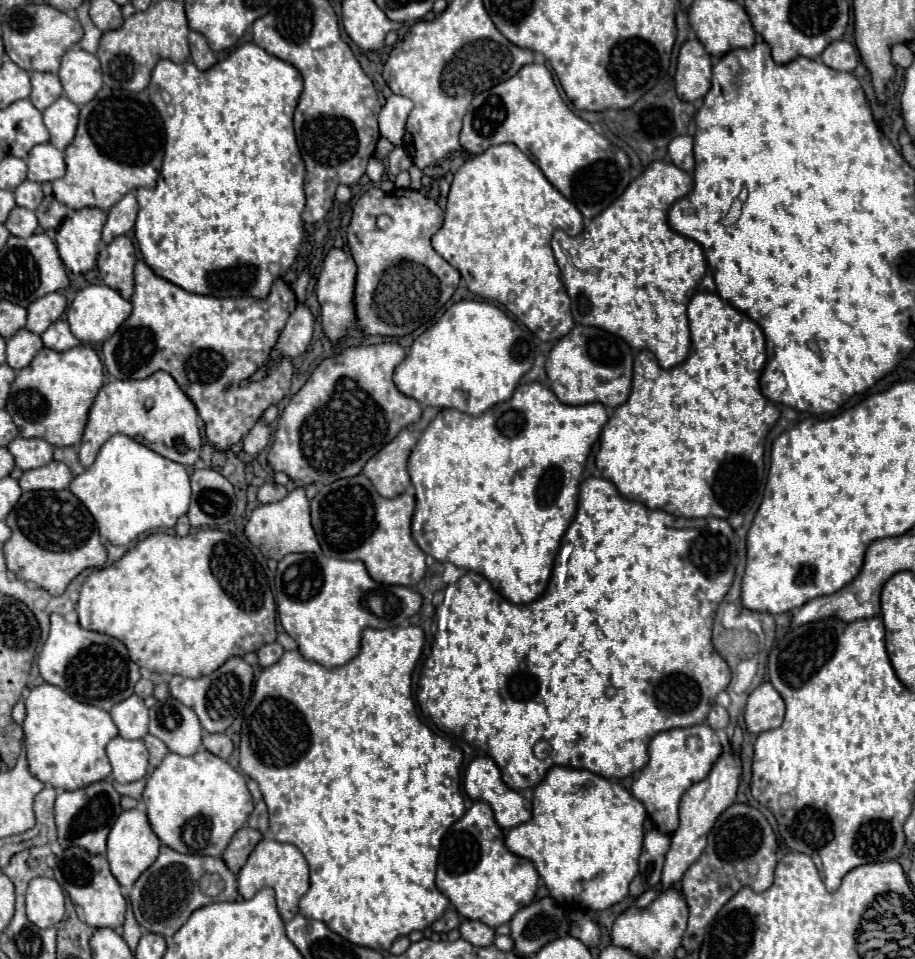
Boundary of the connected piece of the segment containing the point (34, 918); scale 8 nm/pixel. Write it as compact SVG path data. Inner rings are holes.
M33 878L27 888L27 918L37 928L49 928L61 922L65 912L65 896L57 880Z

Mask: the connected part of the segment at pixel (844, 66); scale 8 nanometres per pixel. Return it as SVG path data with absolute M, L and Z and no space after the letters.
M835 40L833 44L829 44L825 48L825 52L821 54L821 60L833 68L833 70L841 70L841 72L853 72L853 68L859 62L857 50L851 42L847 40Z

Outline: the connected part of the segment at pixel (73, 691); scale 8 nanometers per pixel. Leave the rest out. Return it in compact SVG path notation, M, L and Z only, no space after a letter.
M51 614L49 638L43 644L37 664L45 682L59 686L79 702L103 710L111 710L113 704L129 698L135 682L141 678L139 666L131 662L123 642L101 632L83 630L79 624L71 624L59 614Z

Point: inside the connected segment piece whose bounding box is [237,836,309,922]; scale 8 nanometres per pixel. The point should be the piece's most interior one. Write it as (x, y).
(282, 867)

